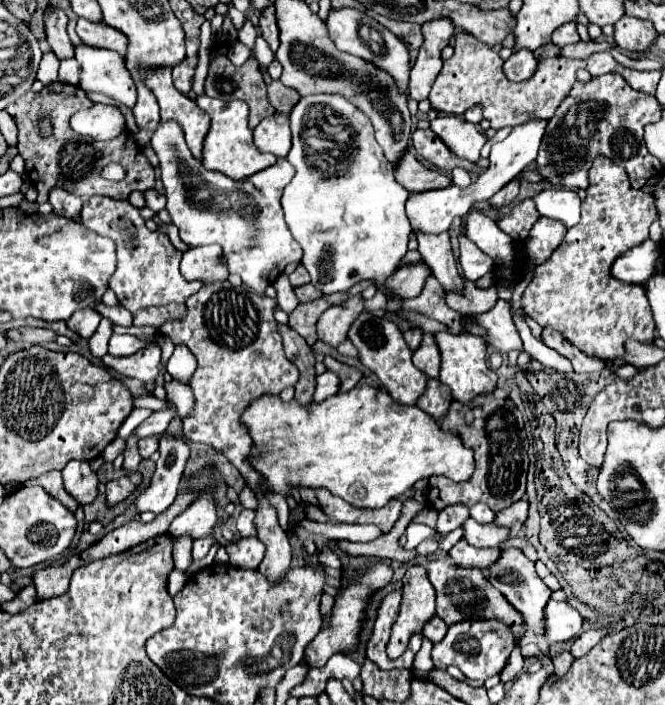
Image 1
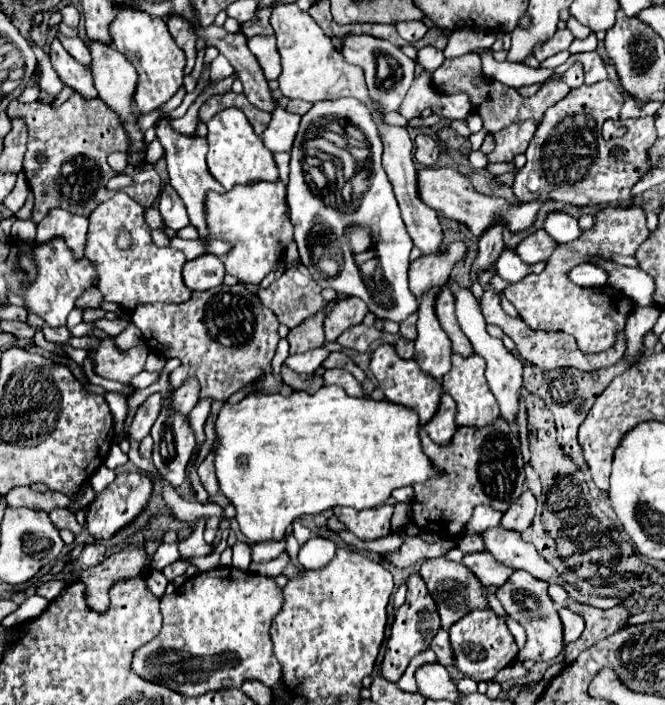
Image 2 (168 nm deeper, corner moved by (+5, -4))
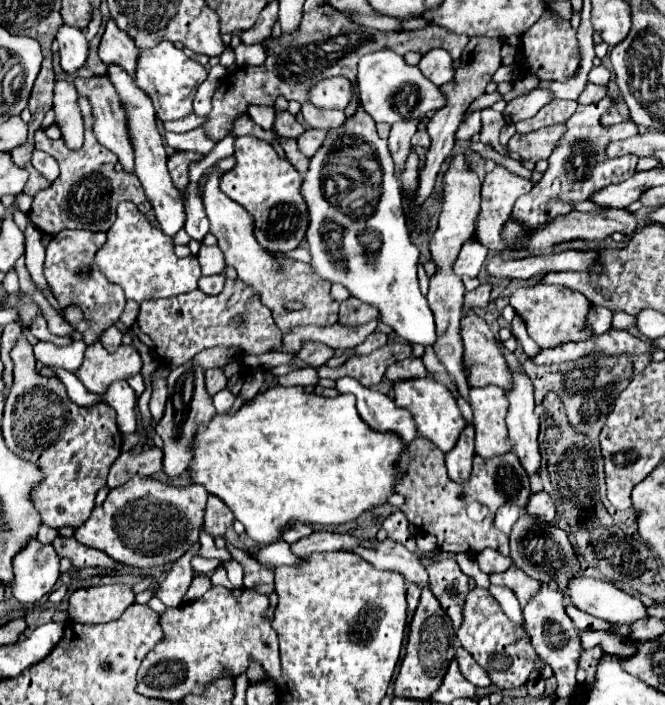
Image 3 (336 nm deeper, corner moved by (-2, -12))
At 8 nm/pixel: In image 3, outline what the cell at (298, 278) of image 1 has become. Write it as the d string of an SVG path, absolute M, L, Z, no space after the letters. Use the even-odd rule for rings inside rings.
M212 172L208 176L208 182L204 186L204 208L210 220L210 232L218 238L218 246L224 252L226 266L234 266L240 280L244 284L252 286L260 298L262 304L270 308L272 318L276 326L284 332L288 328L294 328L294 324L334 324L338 320L338 302L330 296L330 280L324 280L316 276L314 268L310 264L304 264L294 258L276 258L270 250L262 248L254 238L254 220L252 216L234 200L230 200L220 188L218 188L220 176L218 172ZM288 300L296 300L304 304L304 310L300 312L288 312L284 304Z

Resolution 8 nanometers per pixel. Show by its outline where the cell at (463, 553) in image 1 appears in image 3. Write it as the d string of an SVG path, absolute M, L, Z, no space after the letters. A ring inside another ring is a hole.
M512 564L512 568L508 568L508 572L504 572L504 574L492 574L492 576L490 576L490 582L496 584L496 586L506 586L506 588L510 588L510 590L516 594L516 598L518 598L518 602L520 602L522 608L524 608L524 606L538 594L538 590L540 590L540 582L534 580L534 578L530 578L528 574L524 574L524 572L522 572L520 568L516 568L514 564Z

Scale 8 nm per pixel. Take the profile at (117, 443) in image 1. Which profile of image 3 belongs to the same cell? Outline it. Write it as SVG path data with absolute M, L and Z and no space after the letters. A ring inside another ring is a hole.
M148 448L140 453L121 452L110 468L107 486L116 488L134 476L152 476L162 468L162 450Z

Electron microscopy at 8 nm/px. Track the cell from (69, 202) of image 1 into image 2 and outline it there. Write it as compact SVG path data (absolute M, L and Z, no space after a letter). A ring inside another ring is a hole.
M51 208L47 216L37 226L37 238L35 240L51 240L53 236L63 236L73 248L77 256L83 256L85 248L85 236L87 236L87 218L71 214L63 208Z

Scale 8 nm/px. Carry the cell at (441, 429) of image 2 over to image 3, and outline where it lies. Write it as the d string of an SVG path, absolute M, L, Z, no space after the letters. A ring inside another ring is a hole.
M466 426L456 442L456 448L446 454L446 466L450 480L464 484L470 480L472 472L472 458L474 458L474 426Z

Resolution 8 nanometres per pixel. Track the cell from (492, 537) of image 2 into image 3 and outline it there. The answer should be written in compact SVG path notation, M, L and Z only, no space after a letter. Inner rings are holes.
M576 576L568 586L568 600L582 612L602 618L610 624L634 624L648 618L648 608L642 600L622 592L610 580L594 580Z

